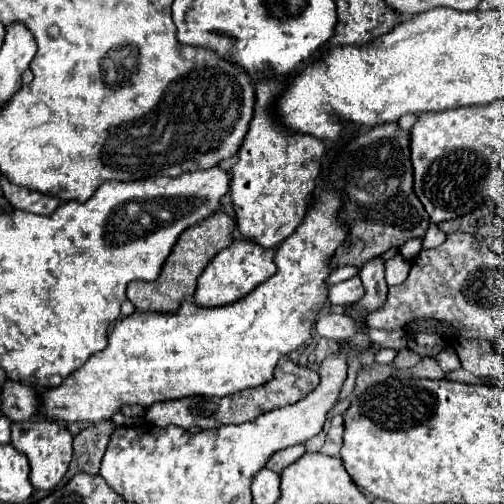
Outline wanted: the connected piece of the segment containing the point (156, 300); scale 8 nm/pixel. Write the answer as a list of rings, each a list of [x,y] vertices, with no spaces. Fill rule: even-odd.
[[[214,212],[206,220],[198,222],[196,226],[190,226],[180,234],[176,240],[170,256],[164,262],[164,268],[160,276],[154,282],[130,282],[128,284],[128,300],[136,306],[136,310],[156,310],[156,312],[170,312],[180,306],[180,302],[190,300],[196,290],[196,278],[202,274],[206,264],[224,248],[228,248],[234,240],[234,228],[236,222],[226,212]]]

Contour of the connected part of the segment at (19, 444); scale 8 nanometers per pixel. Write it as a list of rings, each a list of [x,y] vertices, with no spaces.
[[[26,420],[12,424],[12,442],[18,452],[22,452],[30,462],[30,480],[38,490],[52,490],[68,472],[72,458],[72,440],[66,426],[44,422],[44,420]]]

